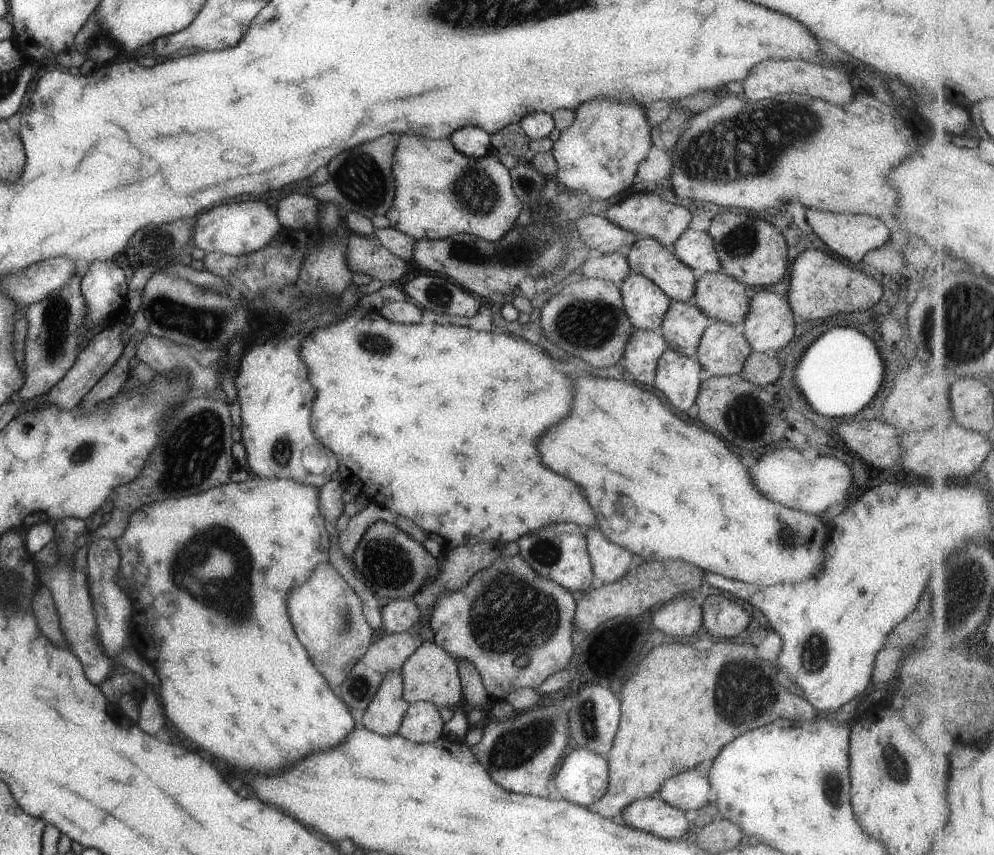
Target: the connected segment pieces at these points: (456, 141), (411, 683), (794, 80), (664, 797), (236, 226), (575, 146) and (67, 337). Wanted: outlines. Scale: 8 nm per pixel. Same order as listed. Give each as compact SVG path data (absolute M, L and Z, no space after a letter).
M459 128L448 139L456 152L468 158L479 159L492 152L489 135L479 128Z
M423 641L403 662L399 672L402 674L402 697L407 704L415 701L433 703L438 709L453 709L462 698L462 686L458 675L457 660L439 648L433 641Z
M767 59L758 62L749 70L749 74L742 81L742 98L755 102L761 99L773 98L783 93L796 93L811 99L821 99L832 105L845 106L852 100L854 90L851 88L844 69L840 65L819 65L802 60Z
M699 769L677 773L665 779L652 796L683 812L697 810L708 803L707 792L710 789L707 775L699 776L699 773Z
M243 200L243 202L214 205L203 214L198 214L190 236L193 238L193 246L205 253L217 252L236 256L247 255L264 248L279 230L281 230L281 224L277 220L277 212L270 208L269 203Z
M597 98L573 110L573 123L561 131L550 150L556 163L553 179L573 196L582 192L583 200L605 201L632 184L637 166L651 148L653 126L645 118L645 107L633 100Z
M79 274L71 278L51 295L25 307L27 332L24 339L24 382L18 394L22 401L35 398L37 392L46 392L67 372L73 364L78 346L78 328L86 311L80 291Z

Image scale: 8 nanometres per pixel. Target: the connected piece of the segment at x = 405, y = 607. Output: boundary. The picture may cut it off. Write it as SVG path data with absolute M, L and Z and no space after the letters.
M409 600L387 601L380 608L380 617L387 634L403 632L419 620L417 605Z

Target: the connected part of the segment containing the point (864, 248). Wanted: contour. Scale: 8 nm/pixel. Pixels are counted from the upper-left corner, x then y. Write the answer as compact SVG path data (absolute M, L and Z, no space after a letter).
M804 210L807 224L812 232L828 246L831 252L835 252L841 258L847 258L849 262L859 262L863 255L870 250L879 248L889 240L889 230L877 217L865 215L850 215L849 213L832 213L829 211Z

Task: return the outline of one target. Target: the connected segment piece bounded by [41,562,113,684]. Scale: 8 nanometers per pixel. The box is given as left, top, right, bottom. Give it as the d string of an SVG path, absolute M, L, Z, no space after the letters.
M61 562L53 568L43 568L41 572L41 582L49 588L57 614L61 618L61 630L65 636L65 642L71 646L71 652L75 654L75 658L81 662L83 672L87 676L87 680L91 684L101 684L111 668L111 660L103 656L103 652L99 650L95 638L93 638L93 630L95 630L95 620L93 620L93 612L91 612L91 604L89 604L89 596L87 596L87 586L85 586L85 572L71 568L67 562Z

